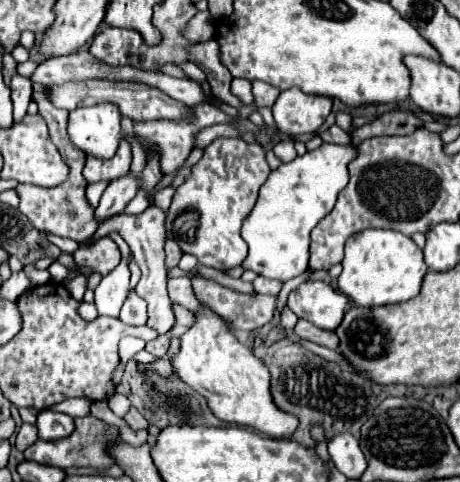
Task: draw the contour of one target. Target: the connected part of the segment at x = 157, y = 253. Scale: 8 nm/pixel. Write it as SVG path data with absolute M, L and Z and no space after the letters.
M148 207L140 215L116 215L114 219L108 219L100 227L100 231L92 236L94 241L108 235L110 231L120 231L124 241L130 245L136 263L142 269L142 279L136 285L136 293L146 299L148 303L148 327L156 329L158 333L166 333L174 325L174 315L172 315L172 301L168 299L166 293L166 265L164 265L164 241L166 241L166 231L164 231L164 211L158 207Z

